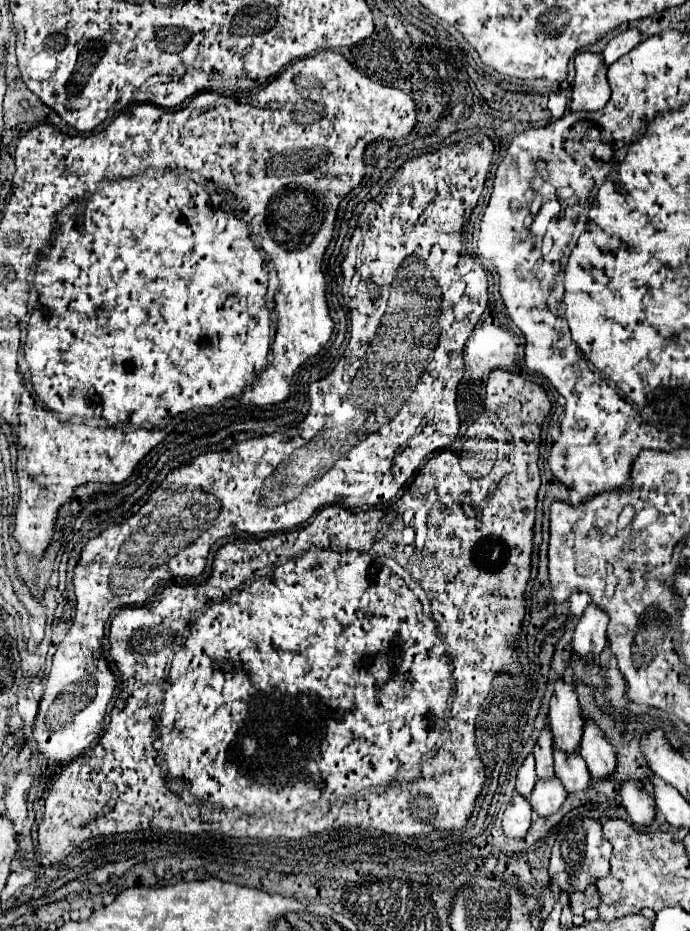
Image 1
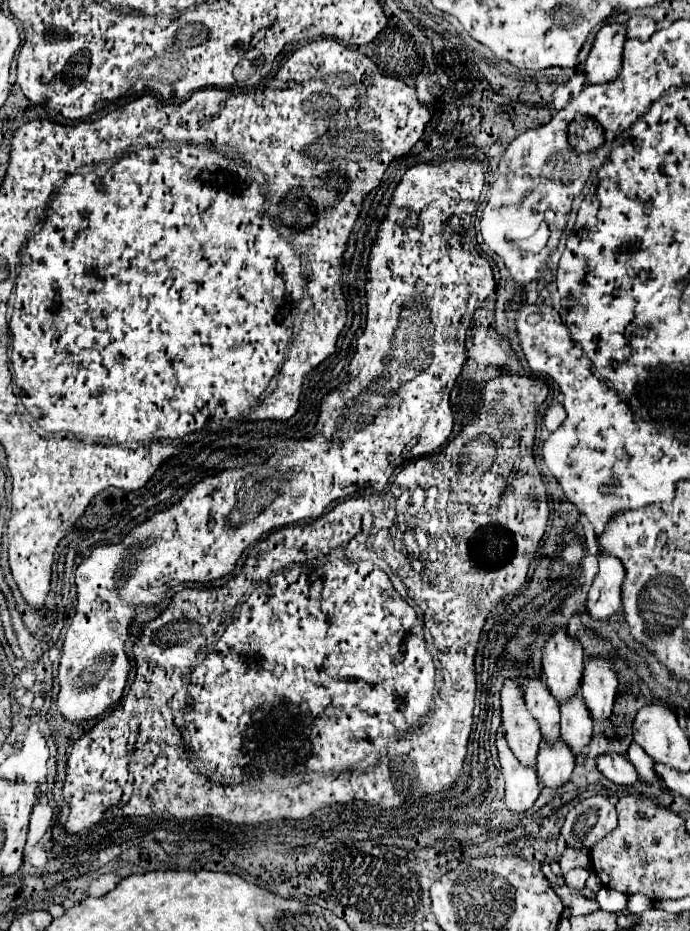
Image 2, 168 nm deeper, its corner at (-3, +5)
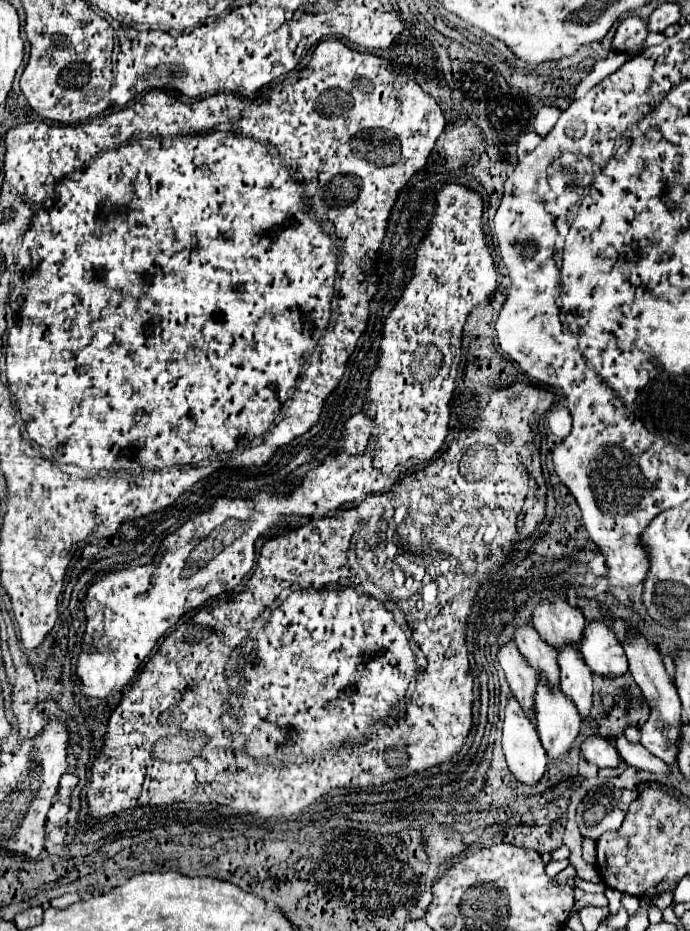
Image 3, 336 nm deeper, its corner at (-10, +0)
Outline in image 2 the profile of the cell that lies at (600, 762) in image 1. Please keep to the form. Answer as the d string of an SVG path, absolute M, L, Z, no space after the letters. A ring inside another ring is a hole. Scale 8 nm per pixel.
M587 657L581 677L579 693L593 719L611 717L617 691L617 673L603 657Z

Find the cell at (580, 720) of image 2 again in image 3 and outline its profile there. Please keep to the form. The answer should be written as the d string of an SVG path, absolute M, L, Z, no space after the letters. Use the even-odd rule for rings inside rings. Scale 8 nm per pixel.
M570 646L558 654L558 664L562 692L572 700L582 720L586 720L592 710L592 674L582 662L582 654Z

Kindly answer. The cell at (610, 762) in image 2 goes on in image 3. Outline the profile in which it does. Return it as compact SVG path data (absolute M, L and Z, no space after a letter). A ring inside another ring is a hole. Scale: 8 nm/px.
M590 736L584 744L582 744L582 756L596 764L598 768L618 768L620 764L624 764L622 756L618 754L616 746L608 740L602 740L598 736Z

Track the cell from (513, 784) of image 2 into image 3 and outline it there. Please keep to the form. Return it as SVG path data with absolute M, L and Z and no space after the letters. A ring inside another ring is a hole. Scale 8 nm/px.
M514 698L506 704L502 750L508 770L522 786L536 786L546 772L548 758L538 742L536 726L522 714L522 708Z

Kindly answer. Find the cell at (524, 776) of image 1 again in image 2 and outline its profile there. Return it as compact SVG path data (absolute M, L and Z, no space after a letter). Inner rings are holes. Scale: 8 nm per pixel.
M503 681L501 709L503 731L509 741L509 747L523 765L533 767L541 743L541 731L533 713L527 709L523 693L519 691L519 685L515 681Z

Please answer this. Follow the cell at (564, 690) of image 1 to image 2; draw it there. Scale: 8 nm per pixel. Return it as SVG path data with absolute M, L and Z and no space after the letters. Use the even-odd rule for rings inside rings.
M555 629L543 645L543 673L553 697L561 703L573 697L581 685L585 653L579 639L573 639L567 629Z

